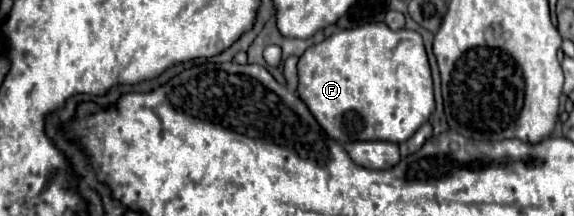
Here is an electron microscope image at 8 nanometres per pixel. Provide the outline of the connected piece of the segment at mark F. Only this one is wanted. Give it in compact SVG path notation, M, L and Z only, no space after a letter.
M385 22L341 30L307 48L299 58L297 92L315 120L321 124L321 128L333 140L339 140L343 144L355 140L387 140L401 144L409 140L435 110L433 80L421 34L407 28L391 30Z

